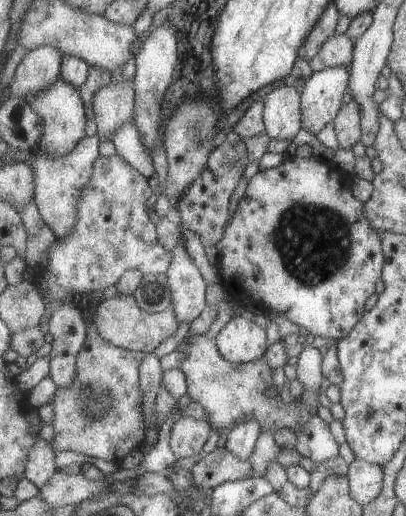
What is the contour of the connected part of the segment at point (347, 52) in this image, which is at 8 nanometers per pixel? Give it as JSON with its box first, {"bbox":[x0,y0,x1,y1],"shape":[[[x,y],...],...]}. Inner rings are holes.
{"bbox":[310,35,353,72],"shape":[[[334,35],[323,49],[313,58],[310,66],[314,72],[330,67],[350,67],[353,61],[353,51],[350,38],[345,35]]]}

